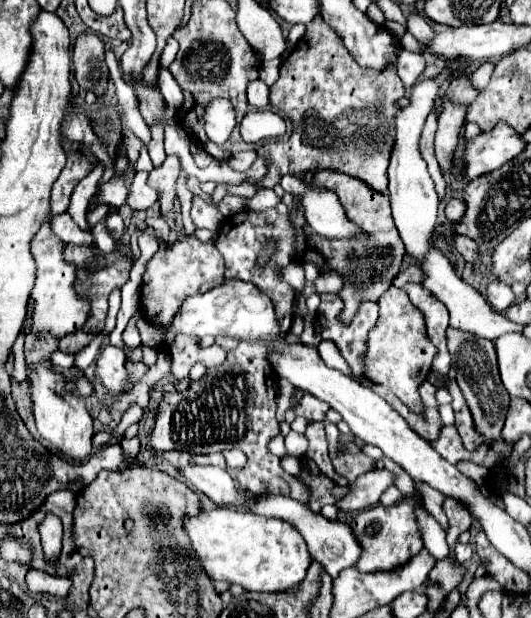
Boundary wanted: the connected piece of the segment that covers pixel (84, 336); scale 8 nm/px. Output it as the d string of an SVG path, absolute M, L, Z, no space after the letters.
M65 245L65 259L73 261L77 265L77 279L81 279L77 283L77 291L83 293L85 297L89 297L91 301L91 319L85 323L85 327L73 335L67 335L61 339L59 347L63 353L79 353L83 347L87 347L93 337L105 327L105 317L107 317L107 299L109 293L115 287L121 287L127 283L129 279L129 271L131 271L131 261L125 255L107 255L103 251L99 251L97 247L77 247L77 245Z

